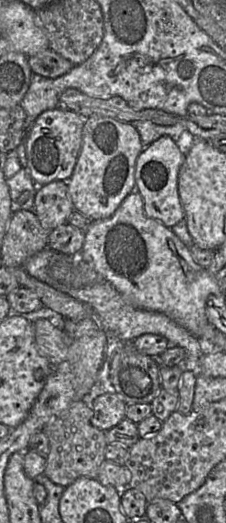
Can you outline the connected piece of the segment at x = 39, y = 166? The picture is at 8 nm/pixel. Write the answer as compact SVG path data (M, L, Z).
M62 106L42 112L33 123L27 141L27 171L41 186L52 181L68 181L73 174L81 147L84 117Z

